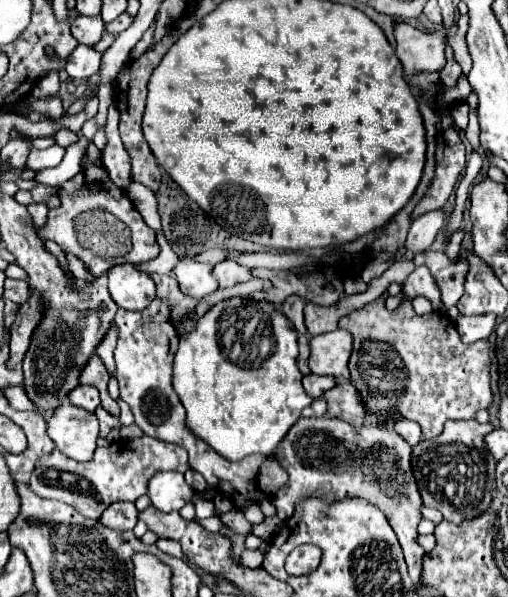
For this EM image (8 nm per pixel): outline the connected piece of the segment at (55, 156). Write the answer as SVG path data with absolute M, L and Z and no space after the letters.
M23 135L23 137L25 137L25 140L31 147L31 151L26 162L26 167L37 171L43 168L55 167L61 162L65 154L64 148L55 144L47 149L38 150L30 143L32 141L31 137L28 135Z

